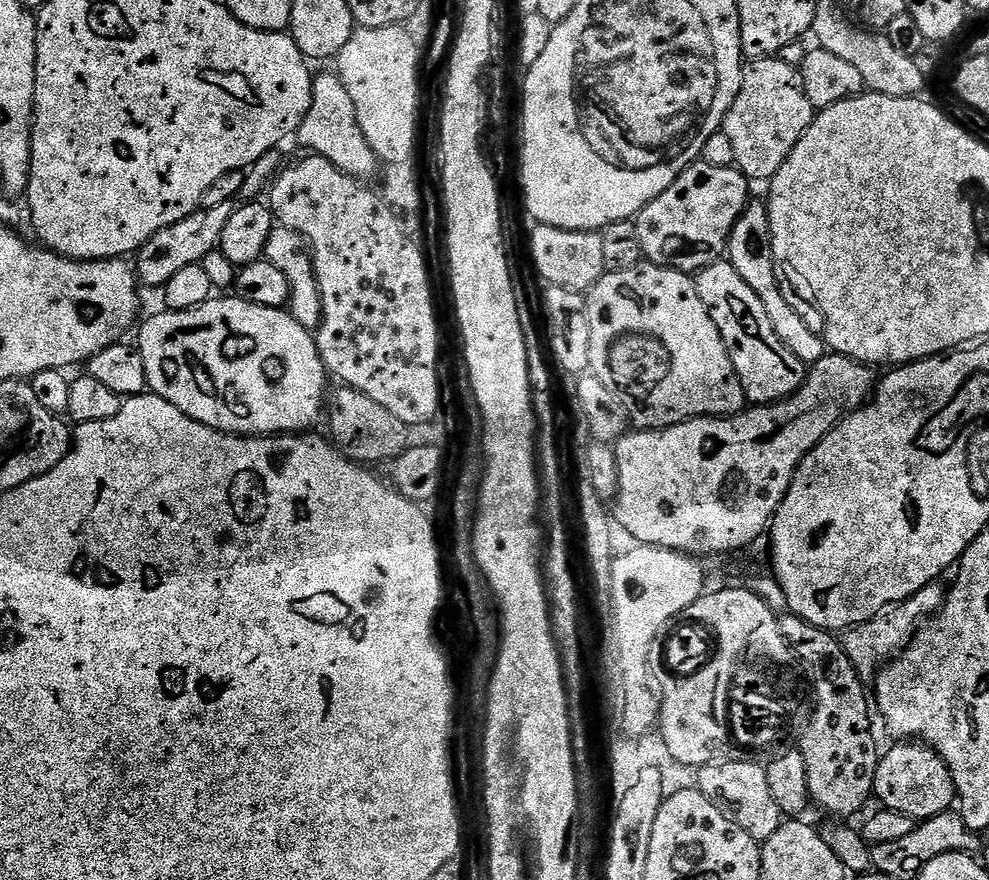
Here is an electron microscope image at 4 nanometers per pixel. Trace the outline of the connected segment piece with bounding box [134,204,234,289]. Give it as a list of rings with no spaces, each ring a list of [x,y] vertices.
[[[232,204],[204,208],[191,212],[186,218],[182,218],[182,222],[174,222],[174,226],[166,226],[166,230],[158,230],[154,238],[150,238],[140,247],[135,257],[134,267],[139,283],[159,289],[167,284],[170,278],[174,278],[178,270],[191,264],[201,263],[206,258],[206,254],[217,251],[222,230],[226,230],[226,222],[230,222],[233,211]]]

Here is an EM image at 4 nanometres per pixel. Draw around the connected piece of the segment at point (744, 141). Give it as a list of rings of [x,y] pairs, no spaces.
[[[778,58],[751,61],[743,69],[740,78],[740,89],[730,106],[730,110],[724,115],[722,130],[726,138],[730,138],[730,143],[734,146],[734,165],[739,168],[740,173],[747,176],[749,181],[764,180],[771,181],[778,170],[782,170],[782,162],[790,158],[794,146],[806,134],[806,130],[812,124],[814,109],[810,98],[806,98],[804,83],[799,71],[794,66],[786,66]]]

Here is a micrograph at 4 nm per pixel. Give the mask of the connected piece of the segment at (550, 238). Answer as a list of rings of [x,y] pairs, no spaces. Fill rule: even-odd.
[[[536,224],[533,229],[528,248],[532,251],[532,264],[536,267],[537,274],[545,280],[543,283],[585,294],[591,292],[606,271],[606,257],[602,251],[599,231],[579,232],[545,224]]]

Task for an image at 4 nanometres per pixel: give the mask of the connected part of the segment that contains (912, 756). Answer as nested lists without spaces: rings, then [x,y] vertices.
[[[896,742],[888,753],[881,755],[872,790],[884,808],[906,814],[913,822],[923,822],[949,811],[957,799],[952,771],[936,751],[919,742]]]

